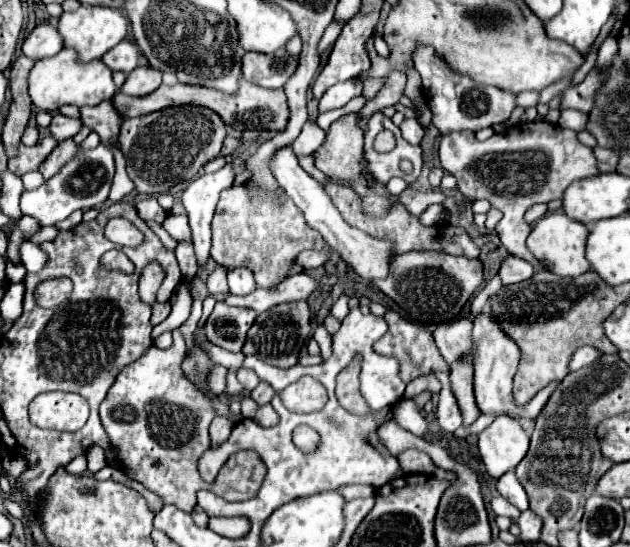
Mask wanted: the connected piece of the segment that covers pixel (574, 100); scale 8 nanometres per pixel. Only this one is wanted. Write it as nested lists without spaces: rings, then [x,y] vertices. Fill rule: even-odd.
[[[592,69],[582,83],[572,85],[562,93],[560,109],[578,109],[578,111],[590,113],[594,103],[594,93],[598,91],[600,83],[602,83],[602,77],[598,75],[598,69]]]

